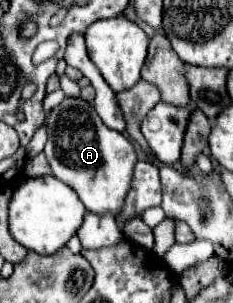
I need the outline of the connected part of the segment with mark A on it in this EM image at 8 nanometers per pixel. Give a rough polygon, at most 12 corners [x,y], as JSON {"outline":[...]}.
{"outline":[[81,96],[49,112],[45,156],[89,212],[117,214],[133,144]]}

